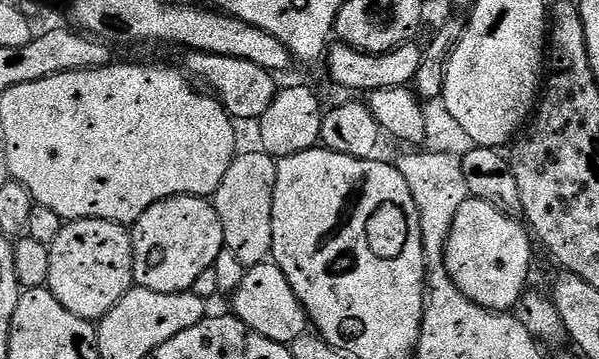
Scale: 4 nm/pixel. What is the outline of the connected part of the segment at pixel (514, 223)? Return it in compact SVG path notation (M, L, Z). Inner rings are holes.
M468 196L467 201L461 203L461 208L453 219L453 227L443 249L443 266L447 268L449 279L457 287L457 291L465 295L465 299L486 309L492 309L495 313L506 313L514 310L521 295L528 288L527 276L531 273L531 241L533 245L532 234L522 220L512 219L507 214L497 211L497 207L493 207L487 201L479 201Z

